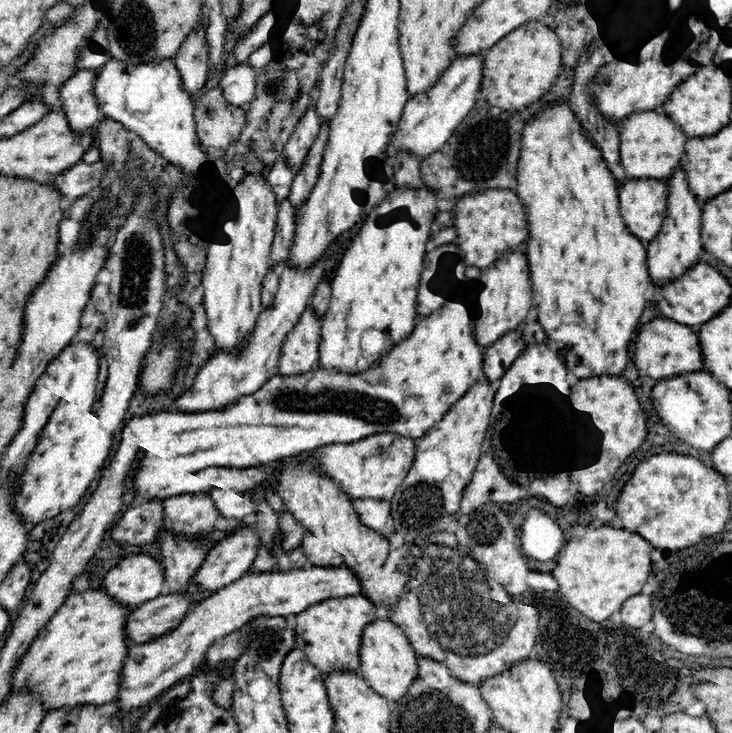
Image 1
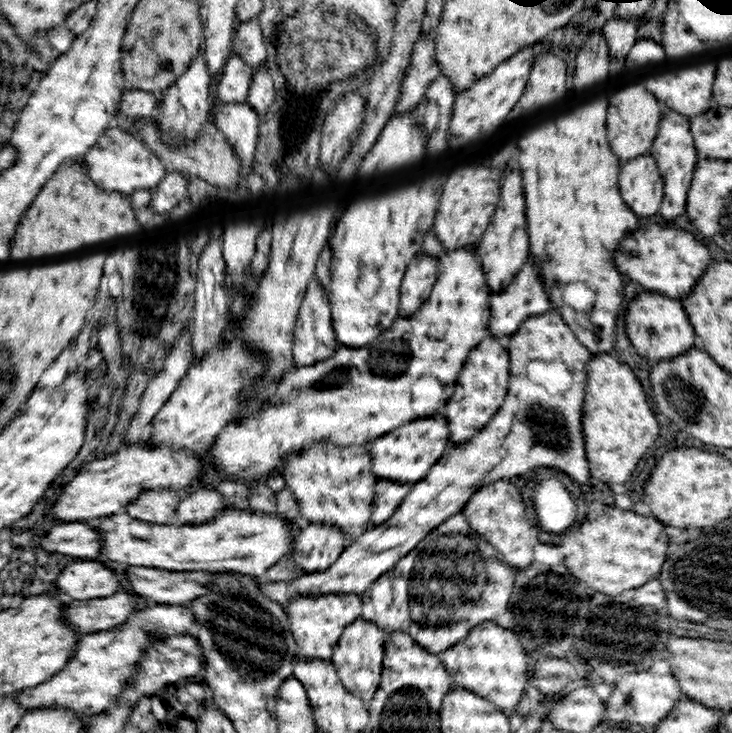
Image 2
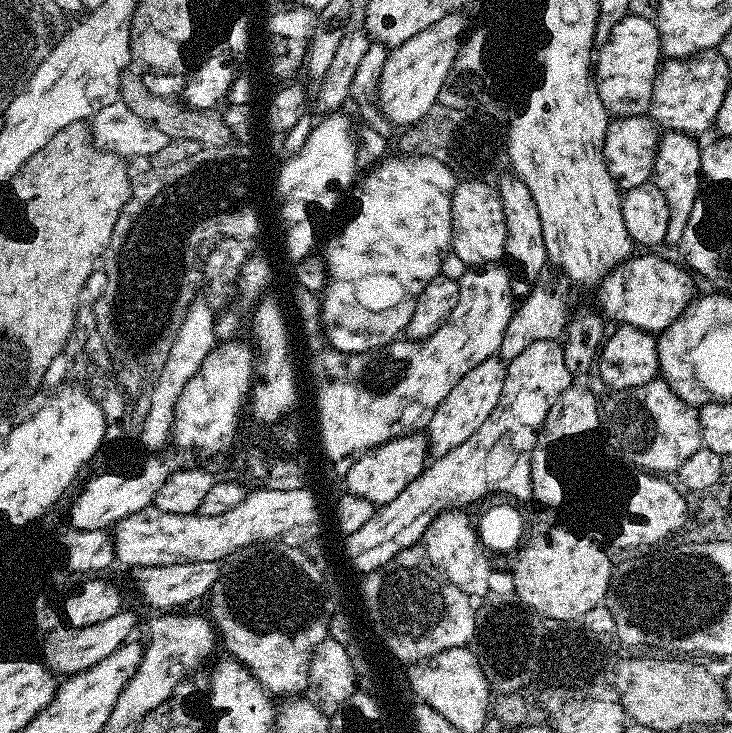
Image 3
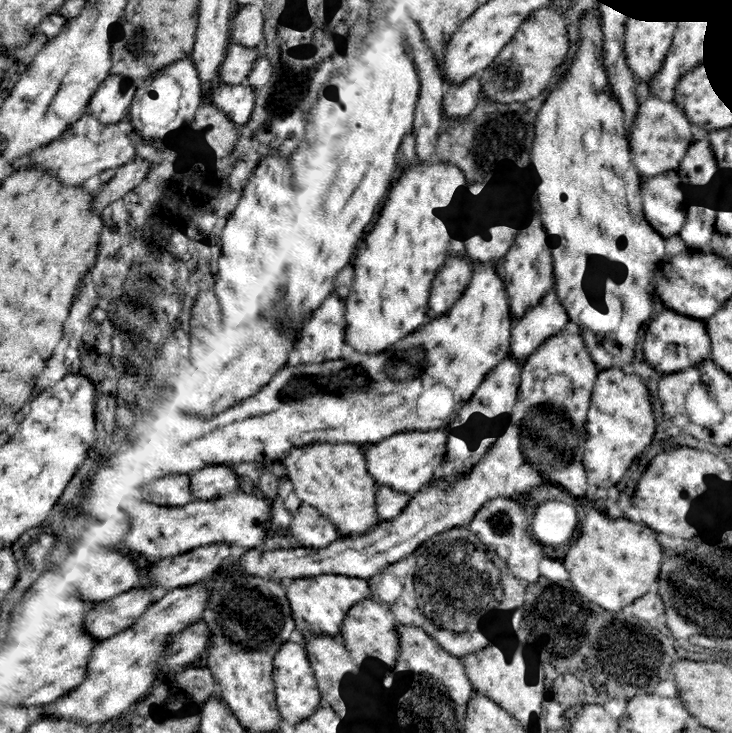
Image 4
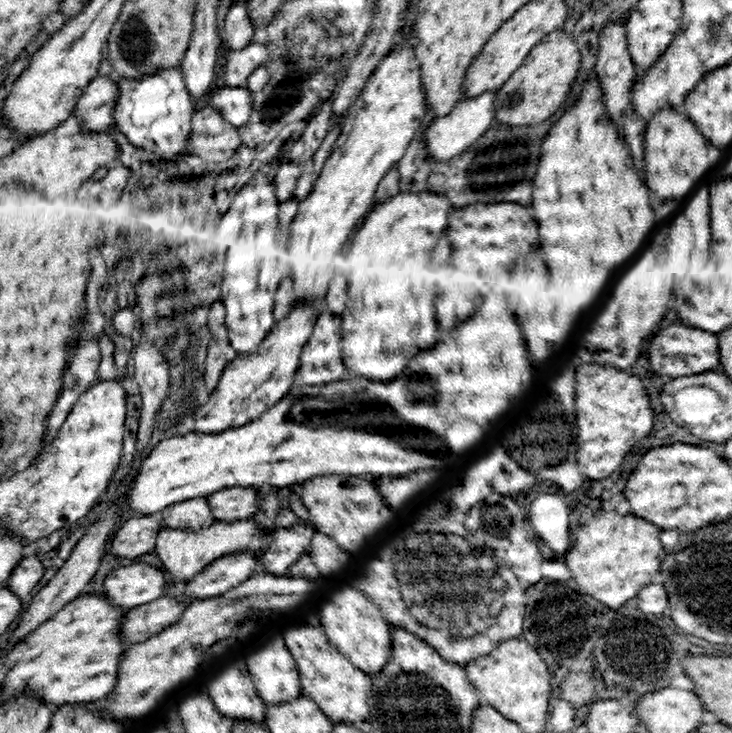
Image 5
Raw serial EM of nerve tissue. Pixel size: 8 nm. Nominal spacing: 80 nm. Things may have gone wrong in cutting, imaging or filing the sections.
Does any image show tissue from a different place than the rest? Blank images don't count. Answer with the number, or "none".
none

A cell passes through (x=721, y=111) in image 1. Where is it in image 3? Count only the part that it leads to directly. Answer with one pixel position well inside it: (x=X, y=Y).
(x=688, y=92)

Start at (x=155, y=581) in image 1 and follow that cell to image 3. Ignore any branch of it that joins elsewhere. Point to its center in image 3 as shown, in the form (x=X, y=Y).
(x=92, y=602)

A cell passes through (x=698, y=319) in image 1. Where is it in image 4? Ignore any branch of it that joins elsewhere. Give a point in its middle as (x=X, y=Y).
(x=695, y=285)

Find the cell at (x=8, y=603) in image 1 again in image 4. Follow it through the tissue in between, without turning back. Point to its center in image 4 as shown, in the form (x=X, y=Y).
(x=1, y=570)

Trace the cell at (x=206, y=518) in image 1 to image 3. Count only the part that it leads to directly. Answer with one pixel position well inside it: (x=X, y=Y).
(x=181, y=496)

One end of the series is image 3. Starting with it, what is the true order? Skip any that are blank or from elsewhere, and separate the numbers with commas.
3, 2, 4, 5, 1

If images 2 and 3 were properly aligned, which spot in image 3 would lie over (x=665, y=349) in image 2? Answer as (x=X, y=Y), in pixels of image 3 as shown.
(x=632, y=384)

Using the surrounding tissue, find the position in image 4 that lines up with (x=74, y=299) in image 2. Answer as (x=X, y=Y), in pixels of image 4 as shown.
(x=50, y=326)

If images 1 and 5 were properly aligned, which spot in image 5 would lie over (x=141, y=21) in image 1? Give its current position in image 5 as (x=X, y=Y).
(x=144, y=36)

